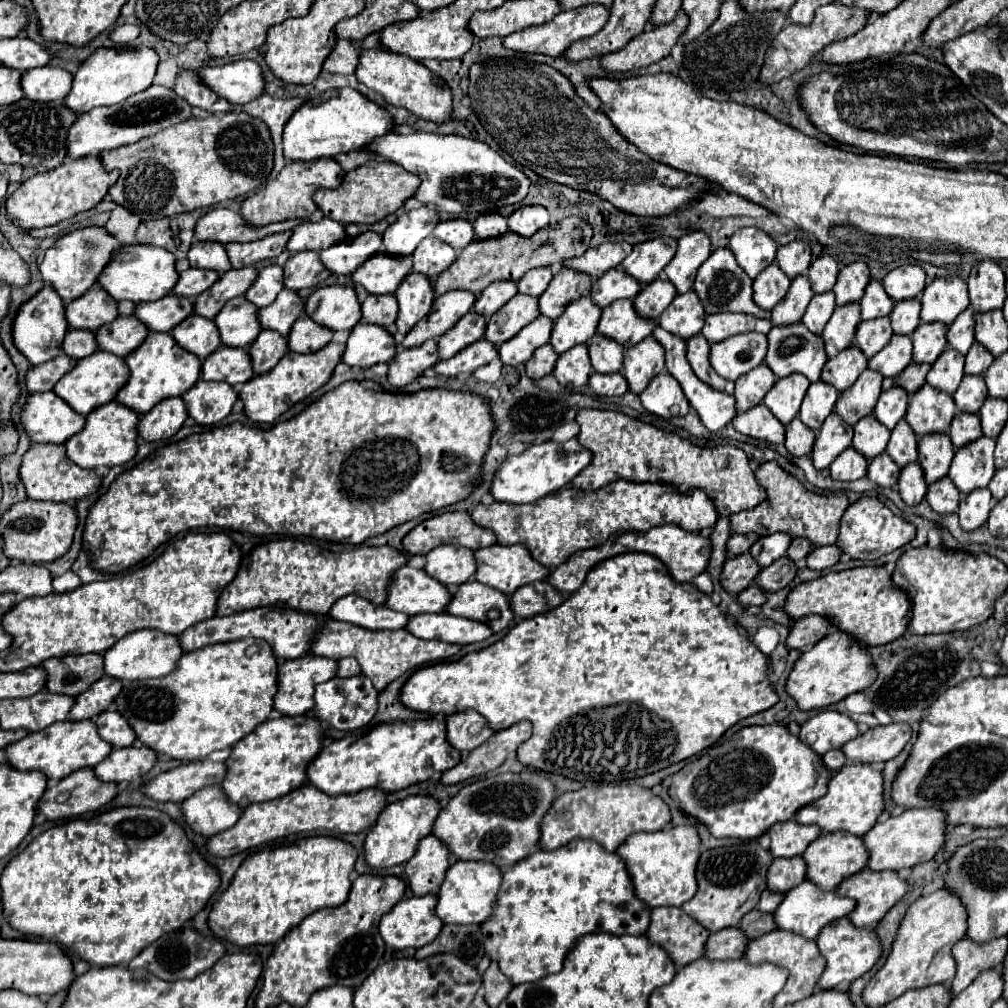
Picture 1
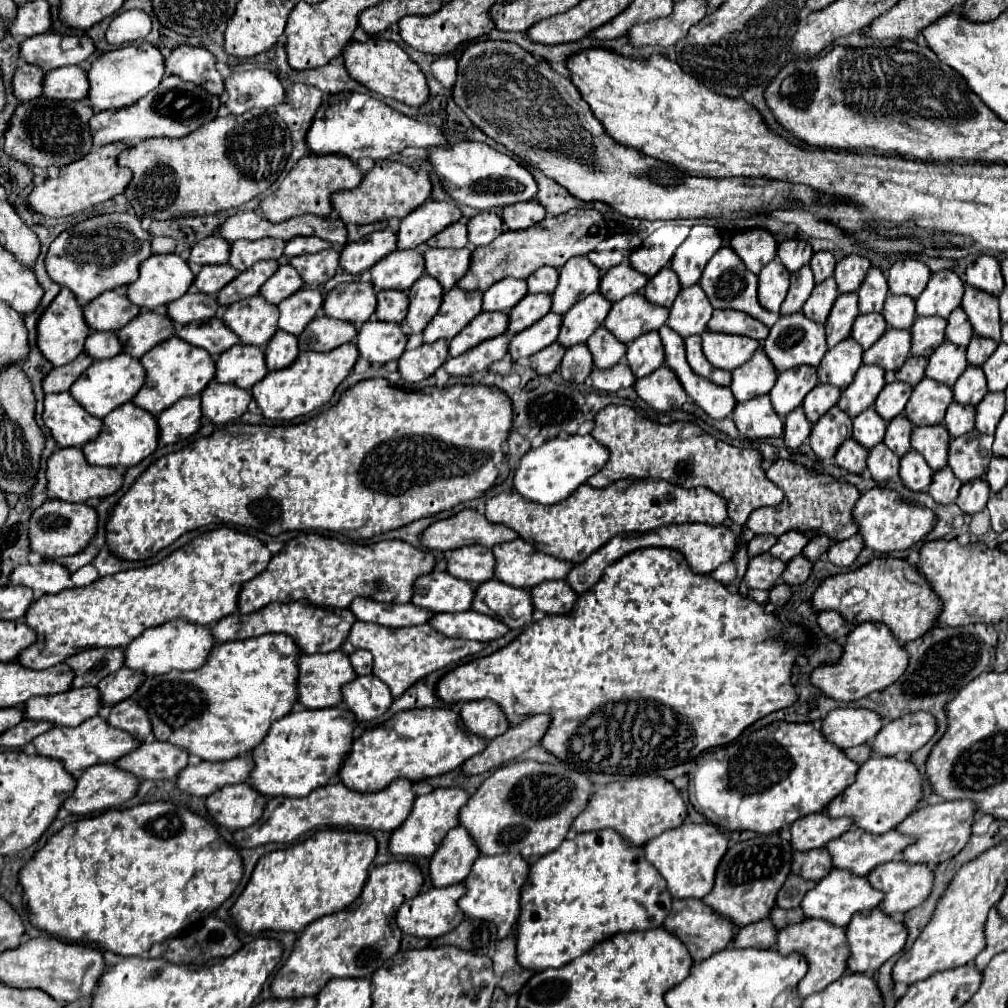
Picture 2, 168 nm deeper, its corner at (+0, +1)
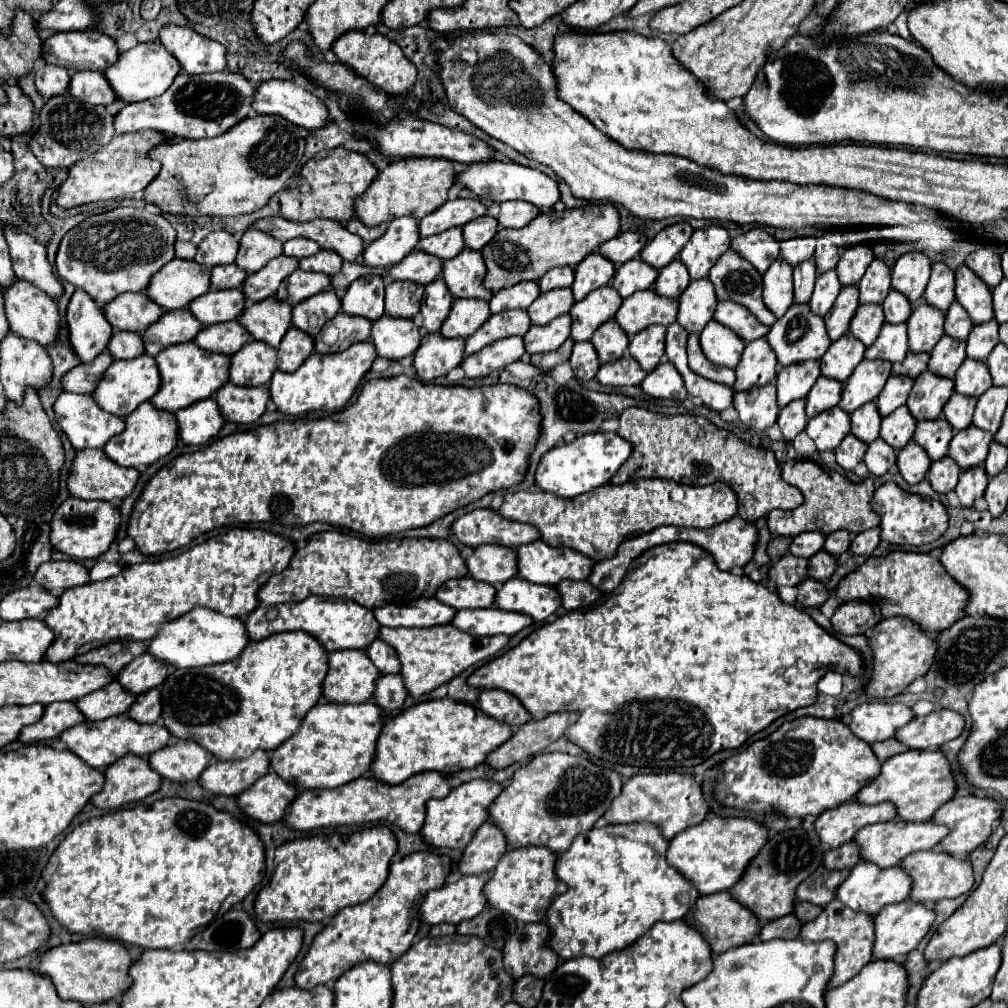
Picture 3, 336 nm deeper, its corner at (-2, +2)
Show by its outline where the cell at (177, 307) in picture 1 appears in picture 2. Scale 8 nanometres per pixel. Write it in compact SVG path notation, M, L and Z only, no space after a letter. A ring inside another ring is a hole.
M186 292L176 302L168 304L168 316L178 326L190 324L190 322L208 322L216 316L220 304L214 294L196 294Z

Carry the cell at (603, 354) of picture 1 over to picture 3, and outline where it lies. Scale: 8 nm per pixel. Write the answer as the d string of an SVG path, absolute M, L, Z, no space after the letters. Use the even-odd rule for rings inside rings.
M614 319L602 323L592 335L592 345L598 351L600 363L618 361L628 349L628 343L630 343L628 335L622 331L622 327Z

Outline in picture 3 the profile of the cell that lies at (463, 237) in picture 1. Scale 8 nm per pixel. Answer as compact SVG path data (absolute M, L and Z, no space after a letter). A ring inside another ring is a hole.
M448 229L444 233L426 237L418 243L418 249L436 255L440 259L450 259L456 257L462 249L464 249L464 237L462 237L462 229Z

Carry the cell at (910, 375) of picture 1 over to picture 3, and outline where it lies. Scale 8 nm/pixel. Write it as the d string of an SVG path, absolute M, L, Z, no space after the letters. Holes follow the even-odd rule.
M908 353L906 359L900 363L893 363L891 367L891 375L907 376L910 379L916 379L922 371L926 371L928 367L928 353Z

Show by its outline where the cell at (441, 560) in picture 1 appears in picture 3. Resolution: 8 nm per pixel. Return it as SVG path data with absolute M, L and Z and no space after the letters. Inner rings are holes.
M480 545L466 559L468 573L490 585L502 585L516 575L516 553L510 547Z

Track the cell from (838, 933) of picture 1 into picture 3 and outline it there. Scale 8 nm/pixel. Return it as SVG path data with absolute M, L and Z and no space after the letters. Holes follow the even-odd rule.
M902 901L900 905L886 905L880 913L874 915L874 947L872 955L876 959L890 959L900 961L904 959L912 949L918 947L918 943L924 939L924 935L930 931L930 925L934 921L934 911L922 903L914 901Z

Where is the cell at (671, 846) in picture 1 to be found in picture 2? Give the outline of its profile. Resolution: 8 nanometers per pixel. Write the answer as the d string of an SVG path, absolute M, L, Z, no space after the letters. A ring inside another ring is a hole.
M684 822L682 826L666 830L658 838L646 842L644 852L646 860L666 878L668 890L674 898L704 898L714 888L714 874L728 850L728 844L730 840L714 824Z

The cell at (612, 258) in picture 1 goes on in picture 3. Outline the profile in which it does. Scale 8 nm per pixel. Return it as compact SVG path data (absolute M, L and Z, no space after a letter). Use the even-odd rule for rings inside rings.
M618 233L614 239L602 243L598 251L602 257L610 259L614 265L622 265L634 259L642 251L646 241L648 239L644 233Z

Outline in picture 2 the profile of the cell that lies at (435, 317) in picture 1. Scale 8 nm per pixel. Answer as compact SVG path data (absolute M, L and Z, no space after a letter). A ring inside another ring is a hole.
M460 288L448 290L438 314L424 330L424 342L436 342L440 338L452 340L482 312L482 292L464 292Z

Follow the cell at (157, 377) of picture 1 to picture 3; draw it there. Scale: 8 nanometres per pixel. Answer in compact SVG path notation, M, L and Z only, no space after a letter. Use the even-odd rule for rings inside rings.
M188 341L184 345L172 345L172 347L160 351L156 355L156 365L158 365L162 381L160 381L158 393L150 399L150 403L156 409L174 413L200 399L214 395L216 389L220 389L220 385L224 385L228 381L228 363L230 363L228 355L210 353L192 341Z

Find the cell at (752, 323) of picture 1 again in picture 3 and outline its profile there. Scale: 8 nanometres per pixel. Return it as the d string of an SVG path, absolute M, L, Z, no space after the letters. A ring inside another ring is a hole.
M732 301L718 303L716 313L714 313L714 321L732 329L746 343L750 343L754 339L760 339L768 333L768 327L762 325L746 307L738 305L738 303L732 303Z

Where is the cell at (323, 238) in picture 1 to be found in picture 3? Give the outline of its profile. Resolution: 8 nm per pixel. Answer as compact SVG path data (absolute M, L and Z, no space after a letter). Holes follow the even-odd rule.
M290 239L284 243L284 255L296 257L296 259L316 255L318 251L320 251L320 245L310 239Z

